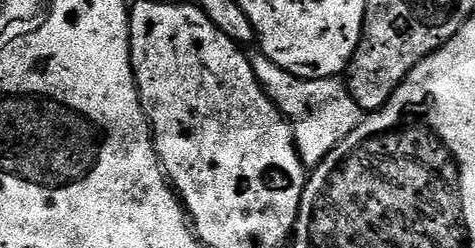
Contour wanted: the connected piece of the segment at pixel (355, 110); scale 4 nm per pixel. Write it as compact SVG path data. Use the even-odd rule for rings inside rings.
M258 49L251 50L249 56L258 80L283 114L292 120L298 156L307 168L313 169L323 163L335 145L344 141L344 137L348 137L348 133L352 133L352 129L362 122L363 109L350 95L350 88L345 82L337 78L301 79L280 69L280 65L276 65Z

